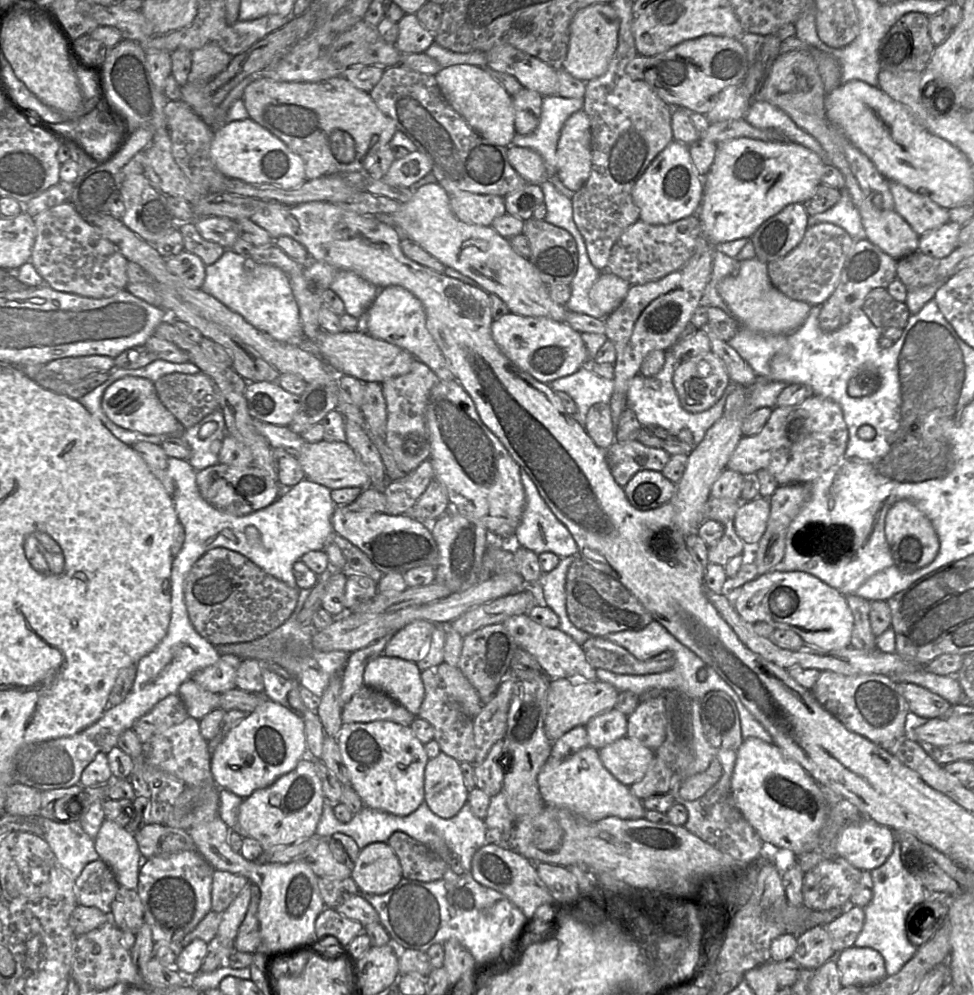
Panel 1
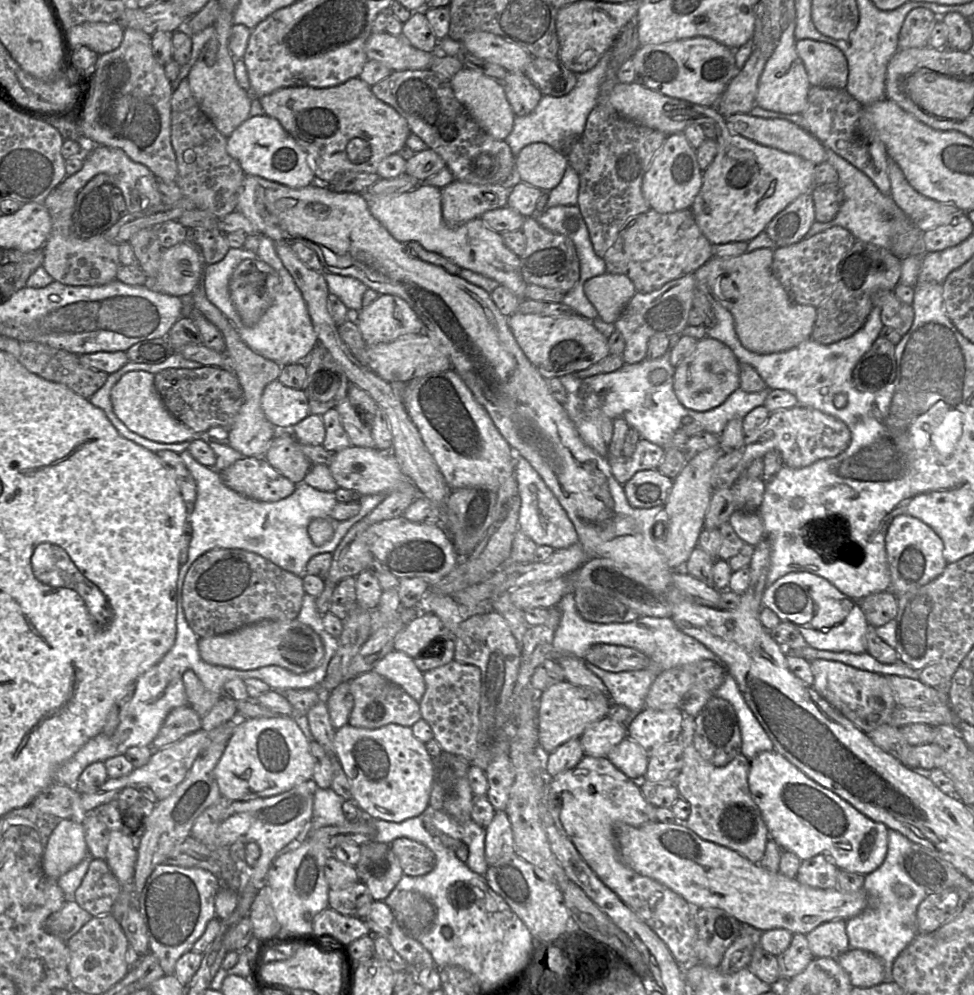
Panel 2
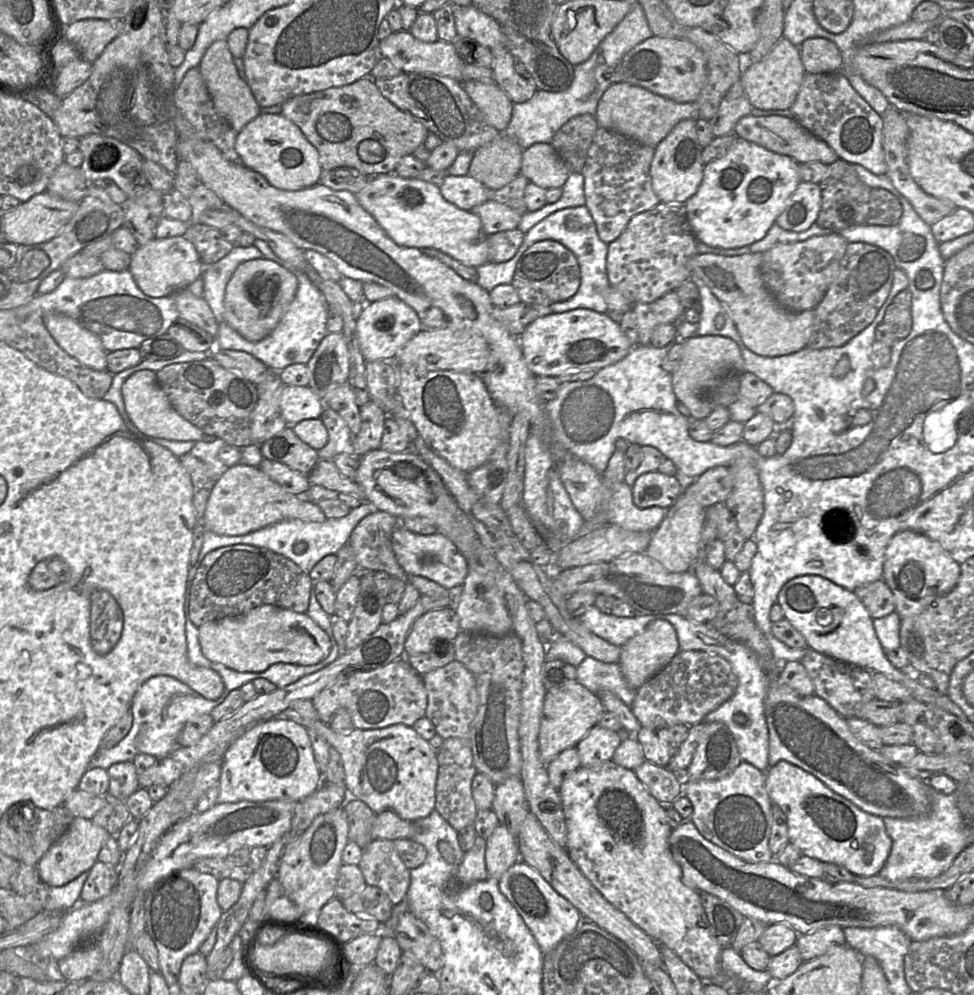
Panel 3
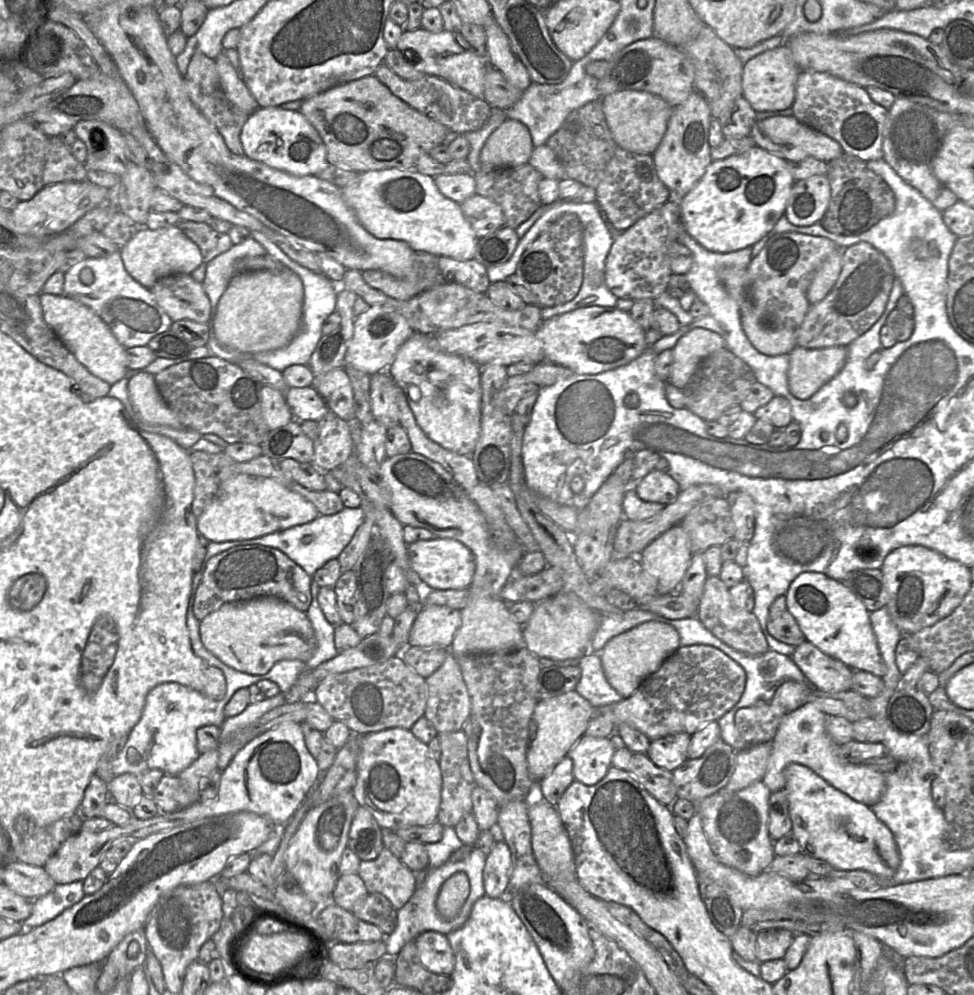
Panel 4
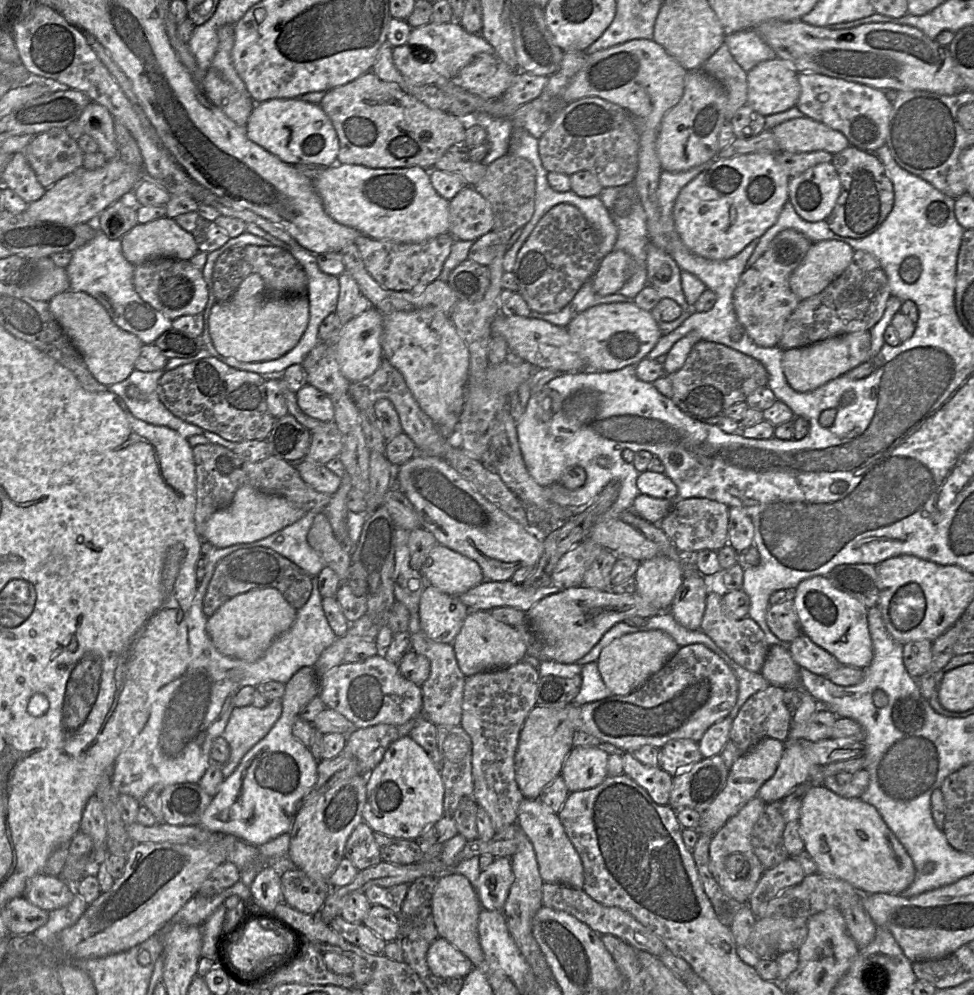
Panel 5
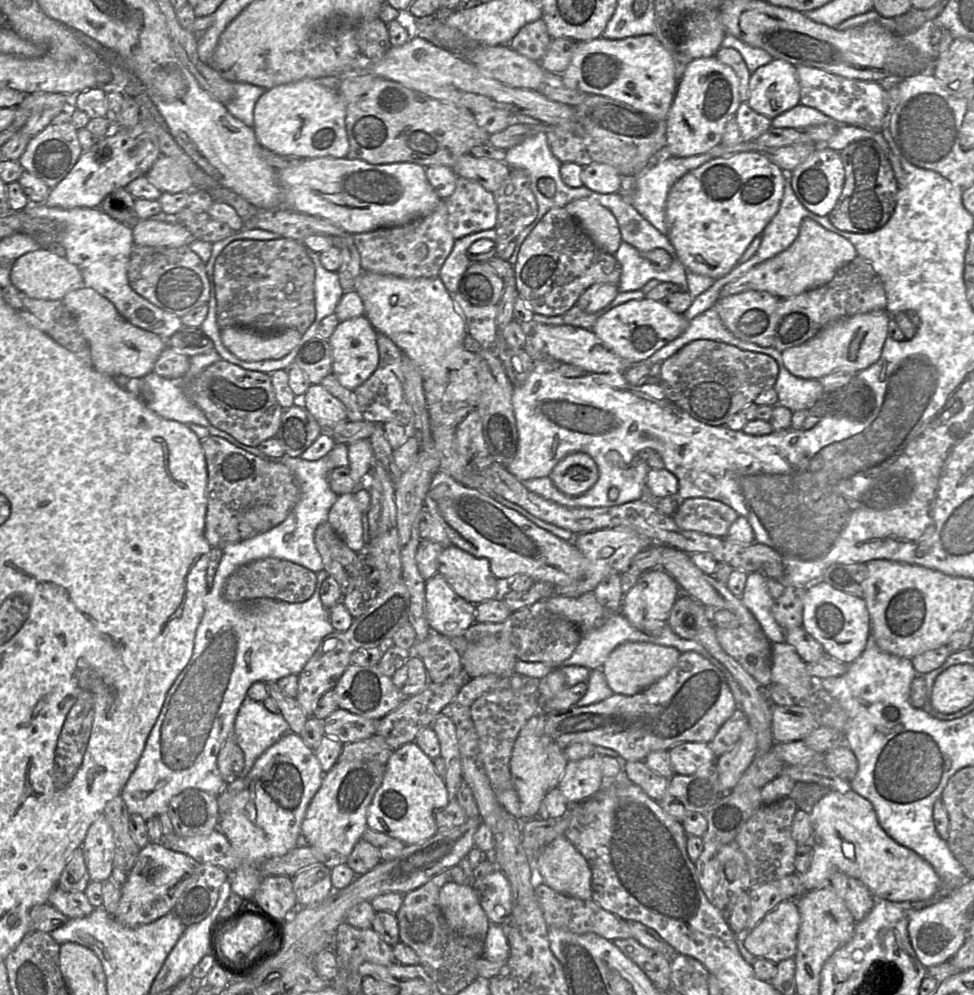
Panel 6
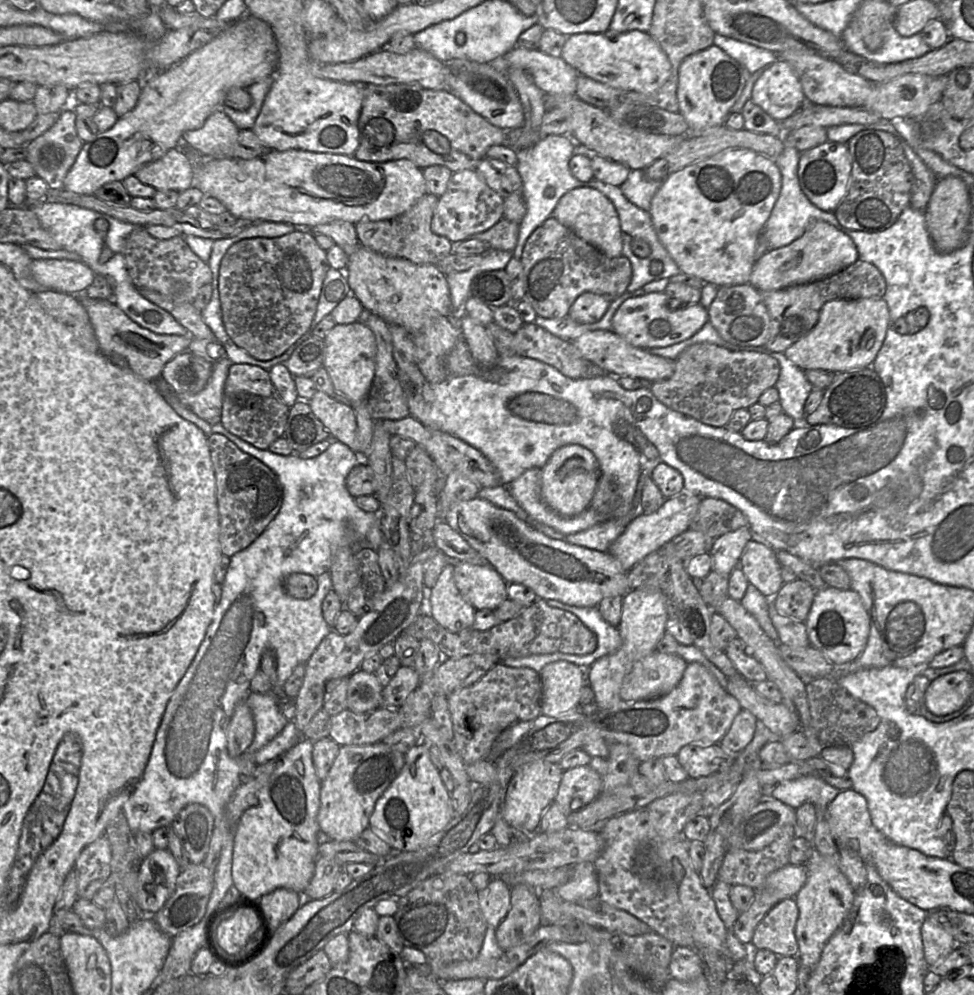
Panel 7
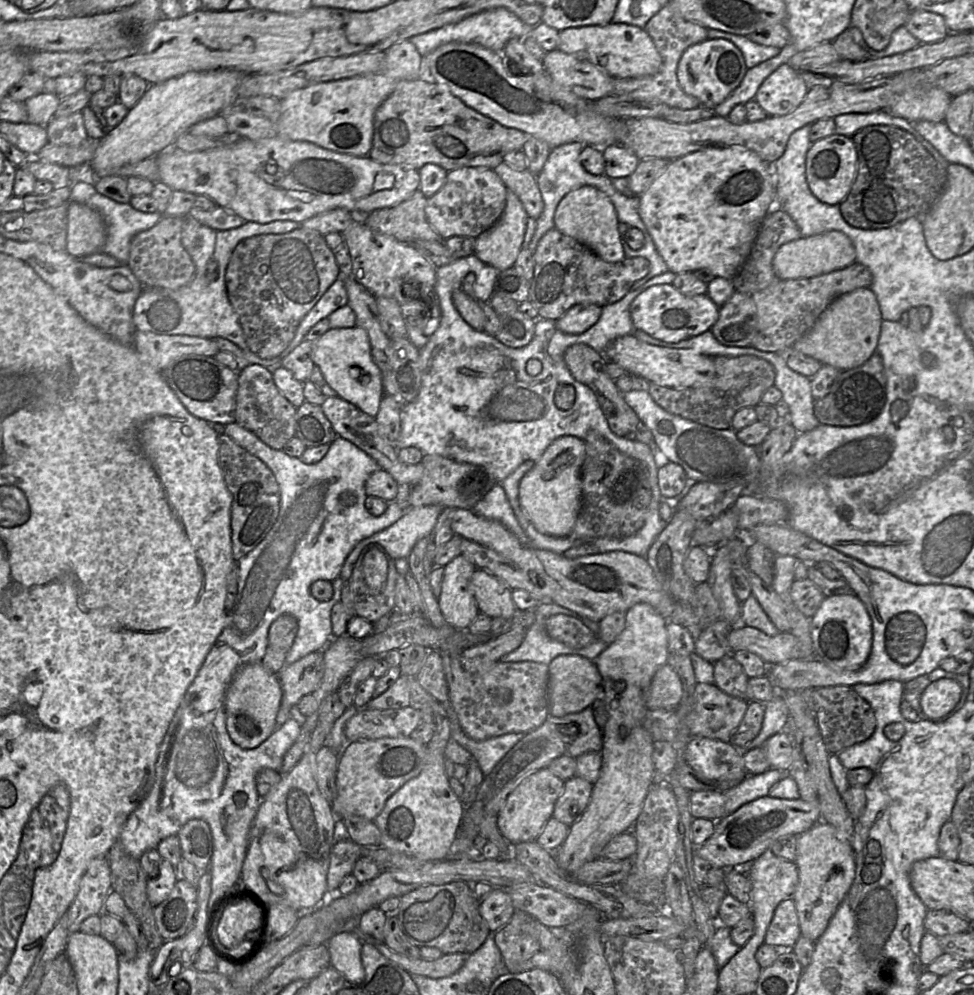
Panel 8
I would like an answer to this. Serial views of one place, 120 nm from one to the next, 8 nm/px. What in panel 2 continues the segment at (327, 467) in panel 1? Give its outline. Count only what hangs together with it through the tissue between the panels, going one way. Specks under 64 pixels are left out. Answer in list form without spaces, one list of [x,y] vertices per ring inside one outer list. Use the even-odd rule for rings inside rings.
[[[350,446],[334,453],[328,465],[329,470],[339,488],[352,489],[362,496],[388,494],[393,489],[408,480],[390,451],[380,451],[377,448]]]

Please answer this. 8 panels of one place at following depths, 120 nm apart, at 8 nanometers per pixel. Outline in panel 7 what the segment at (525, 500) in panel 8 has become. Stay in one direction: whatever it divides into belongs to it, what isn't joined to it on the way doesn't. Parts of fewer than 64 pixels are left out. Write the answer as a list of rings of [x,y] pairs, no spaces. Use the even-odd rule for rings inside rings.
[[[578,444],[564,445],[555,450],[540,469],[543,499],[554,510],[565,516],[576,516],[590,506],[601,471],[597,458],[589,449]]]

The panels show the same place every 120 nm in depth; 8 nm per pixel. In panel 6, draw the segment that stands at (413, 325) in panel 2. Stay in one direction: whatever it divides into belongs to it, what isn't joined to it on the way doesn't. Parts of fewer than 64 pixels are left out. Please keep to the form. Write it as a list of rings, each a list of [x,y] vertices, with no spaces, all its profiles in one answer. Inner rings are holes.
[[[364,314],[337,325],[328,342],[333,356],[332,373],[342,386],[354,391],[376,370],[379,363],[377,334]]]

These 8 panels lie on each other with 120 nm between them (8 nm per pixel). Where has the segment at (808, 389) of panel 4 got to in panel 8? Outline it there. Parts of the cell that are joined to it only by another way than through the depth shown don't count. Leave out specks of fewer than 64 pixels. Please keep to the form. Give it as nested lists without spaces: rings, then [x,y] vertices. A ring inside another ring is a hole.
[[[858,288],[831,302],[813,327],[795,341],[792,347],[840,371],[856,368],[877,351],[882,320],[875,294],[870,288]]]

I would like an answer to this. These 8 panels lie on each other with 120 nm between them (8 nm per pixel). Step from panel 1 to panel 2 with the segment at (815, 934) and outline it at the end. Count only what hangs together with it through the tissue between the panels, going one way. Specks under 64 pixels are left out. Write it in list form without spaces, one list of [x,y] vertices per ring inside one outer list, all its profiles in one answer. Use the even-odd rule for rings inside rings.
[[[793,934],[789,947],[777,955],[780,977],[791,979],[801,973],[813,959],[806,935]]]

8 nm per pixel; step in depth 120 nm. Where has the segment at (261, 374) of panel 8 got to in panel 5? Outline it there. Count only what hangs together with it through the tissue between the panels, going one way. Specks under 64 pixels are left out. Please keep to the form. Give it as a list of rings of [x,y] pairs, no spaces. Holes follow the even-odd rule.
[[[211,355],[165,371],[157,394],[175,416],[238,443],[266,440],[273,428],[276,419],[268,411],[265,387],[263,376],[230,367]]]

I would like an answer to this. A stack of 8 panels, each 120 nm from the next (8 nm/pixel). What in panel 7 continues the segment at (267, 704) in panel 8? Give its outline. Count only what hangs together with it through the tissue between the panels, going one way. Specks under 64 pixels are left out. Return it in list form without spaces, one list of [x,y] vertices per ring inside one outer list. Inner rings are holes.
[[[246,700],[235,708],[227,731],[227,750],[235,758],[247,751],[255,733],[255,724],[251,709]]]

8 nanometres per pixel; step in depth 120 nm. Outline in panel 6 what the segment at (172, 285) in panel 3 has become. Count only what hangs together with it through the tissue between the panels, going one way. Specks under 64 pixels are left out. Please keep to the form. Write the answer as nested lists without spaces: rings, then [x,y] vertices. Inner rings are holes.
[[[136,220],[131,229],[134,244],[140,246],[181,247],[194,240],[192,233],[180,223]]]

